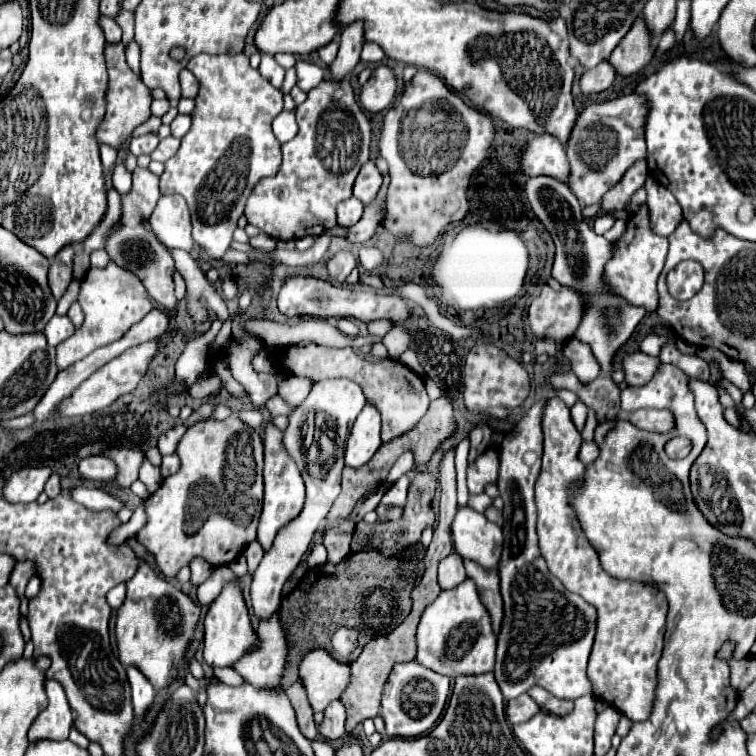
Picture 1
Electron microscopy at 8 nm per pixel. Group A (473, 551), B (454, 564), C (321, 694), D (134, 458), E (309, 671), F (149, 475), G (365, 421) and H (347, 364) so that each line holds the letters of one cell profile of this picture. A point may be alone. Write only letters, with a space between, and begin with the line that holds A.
A
B
C E
D
F
G
H

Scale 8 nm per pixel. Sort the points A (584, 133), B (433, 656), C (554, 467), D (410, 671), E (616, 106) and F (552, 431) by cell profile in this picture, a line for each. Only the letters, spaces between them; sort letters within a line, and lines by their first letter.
A E
B
C F
D

